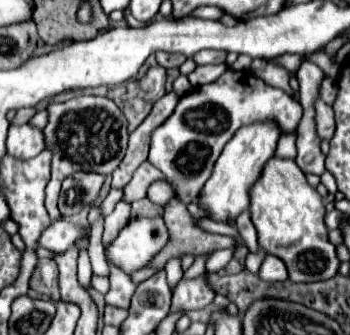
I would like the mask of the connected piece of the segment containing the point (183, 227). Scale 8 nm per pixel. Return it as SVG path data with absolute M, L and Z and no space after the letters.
M172 198L170 204L164 208L164 222L170 224L170 240L168 240L168 244L166 244L144 268L140 268L140 270L136 270L136 272L130 274L130 278L132 278L134 284L140 284L140 282L144 282L146 278L150 278L154 272L162 270L164 264L168 262L168 258L172 258L172 256L182 256L182 254L186 254L186 252L192 252L194 256L200 256L200 254L210 254L210 252L222 250L222 248L234 248L234 246L238 244L238 242L236 242L234 238L230 238L230 236L208 234L208 232L202 232L200 228L196 228L196 226L194 226L194 218L188 214L186 206L182 206L182 202L180 202L180 200L174 200L174 198Z

